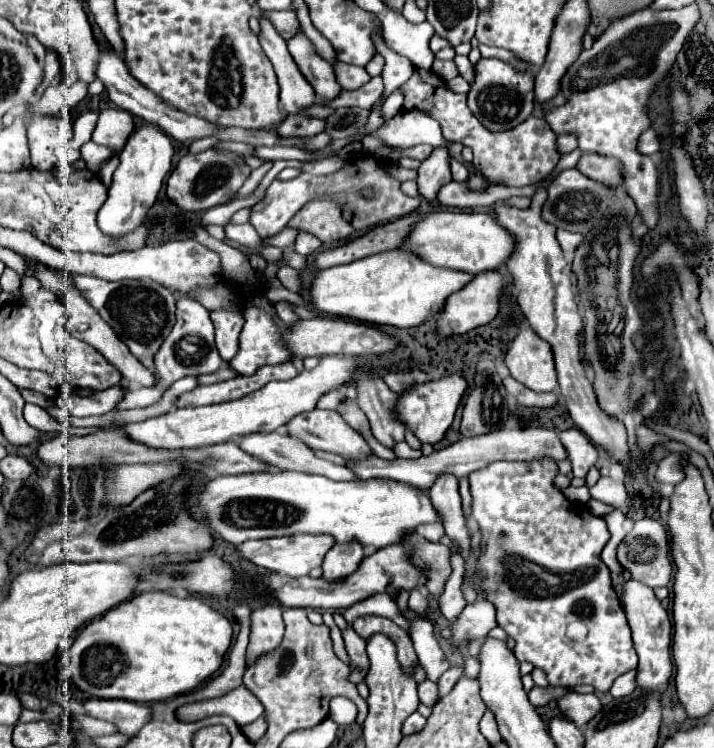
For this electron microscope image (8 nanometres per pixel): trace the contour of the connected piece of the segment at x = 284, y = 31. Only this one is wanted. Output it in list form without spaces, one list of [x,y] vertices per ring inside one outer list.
[[[267,11],[265,15],[273,21],[273,25],[283,35],[283,39],[289,41],[291,35],[301,33],[301,23],[299,23],[295,11]]]

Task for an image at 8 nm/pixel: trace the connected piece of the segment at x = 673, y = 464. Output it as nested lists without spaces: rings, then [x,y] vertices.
[[[673,453],[673,455],[667,455],[665,459],[661,459],[653,477],[655,477],[657,483],[673,483],[673,485],[679,483],[683,479],[679,455]]]

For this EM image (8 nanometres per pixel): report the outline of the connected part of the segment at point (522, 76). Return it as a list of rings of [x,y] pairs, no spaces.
[[[479,59],[475,65],[475,79],[469,91],[469,109],[489,131],[509,131],[533,115],[533,79],[535,71],[515,71],[513,65],[499,59]]]

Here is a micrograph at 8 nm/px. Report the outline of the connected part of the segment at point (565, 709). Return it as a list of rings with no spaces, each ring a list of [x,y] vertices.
[[[569,693],[559,699],[561,713],[571,719],[577,727],[583,727],[591,717],[595,717],[601,711],[601,701],[597,695],[581,695],[581,693]]]

